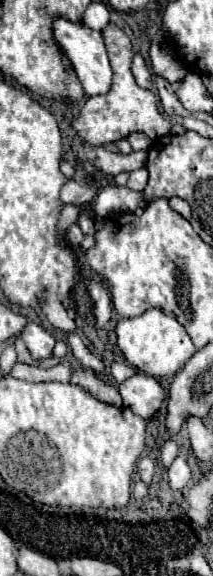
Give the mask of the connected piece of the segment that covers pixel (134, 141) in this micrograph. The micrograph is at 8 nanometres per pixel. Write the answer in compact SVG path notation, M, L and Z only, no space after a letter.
M141 132L129 134L127 140L129 140L129 144L131 144L135 150L147 150L147 148L151 146L151 140L149 140L145 134L141 134Z

